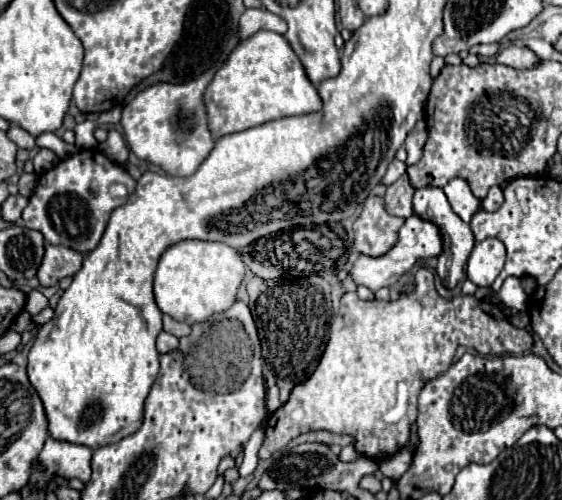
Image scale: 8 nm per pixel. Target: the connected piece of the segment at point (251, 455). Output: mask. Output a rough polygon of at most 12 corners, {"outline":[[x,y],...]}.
{"outline":[[258,428],[244,446],[240,477],[248,477],[258,464],[265,430]]}

